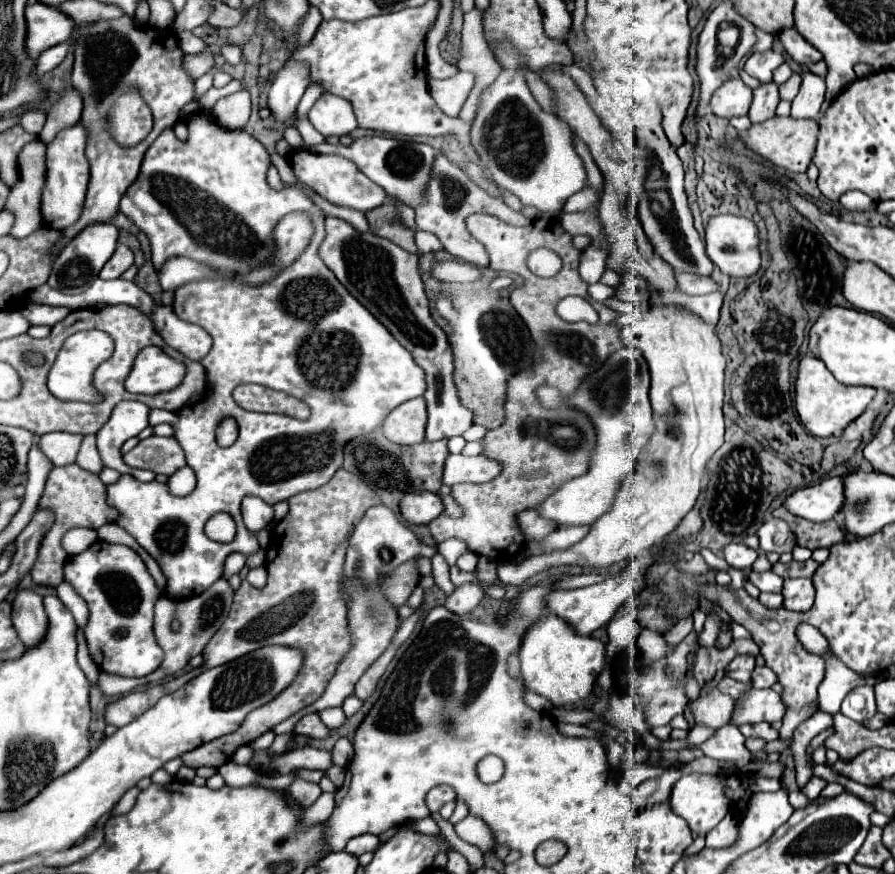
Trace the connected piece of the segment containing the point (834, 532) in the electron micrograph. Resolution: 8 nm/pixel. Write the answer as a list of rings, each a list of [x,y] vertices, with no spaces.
[[[782,506],[778,510],[774,510],[774,516],[782,518],[782,520],[786,520],[790,524],[790,530],[796,536],[796,544],[798,546],[804,546],[804,548],[810,548],[810,550],[830,548],[832,544],[844,542],[844,538],[846,538],[844,532],[842,532],[842,528],[836,524],[836,520],[814,524],[814,522],[808,522],[804,518],[792,516]]]

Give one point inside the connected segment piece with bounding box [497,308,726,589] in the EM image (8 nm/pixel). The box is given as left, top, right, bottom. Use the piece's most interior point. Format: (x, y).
(687, 368)

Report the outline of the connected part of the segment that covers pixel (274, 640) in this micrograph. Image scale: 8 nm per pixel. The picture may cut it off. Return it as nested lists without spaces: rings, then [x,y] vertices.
[[[340,468],[328,484],[318,490],[300,492],[292,496],[288,504],[288,516],[280,524],[276,524],[272,532],[270,550],[266,556],[266,588],[258,590],[246,580],[242,582],[238,592],[234,594],[234,604],[226,622],[210,640],[212,644],[204,648],[202,656],[206,668],[214,668],[262,646],[284,644],[288,648],[304,652],[304,664],[294,678],[294,684],[284,688],[284,692],[270,700],[270,704],[250,712],[236,732],[182,754],[180,758],[186,766],[218,768],[232,758],[238,746],[250,744],[260,734],[272,730],[288,716],[312,704],[324,692],[328,680],[336,670],[336,664],[350,648],[346,602],[340,592],[342,564],[354,526],[370,506],[378,504],[378,494],[368,488],[360,476]]]

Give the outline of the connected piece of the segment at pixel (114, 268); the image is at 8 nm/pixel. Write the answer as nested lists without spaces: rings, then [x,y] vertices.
[[[118,244],[116,252],[112,254],[112,258],[104,264],[102,272],[100,272],[100,278],[102,280],[114,280],[114,278],[120,278],[134,262],[134,254],[128,246],[124,244]]]

